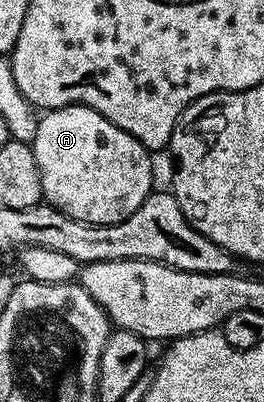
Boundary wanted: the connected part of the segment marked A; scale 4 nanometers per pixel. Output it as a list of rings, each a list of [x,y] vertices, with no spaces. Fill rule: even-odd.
[[[87,105],[43,112],[32,144],[45,204],[53,205],[72,219],[89,225],[120,223],[152,192],[151,150]]]

